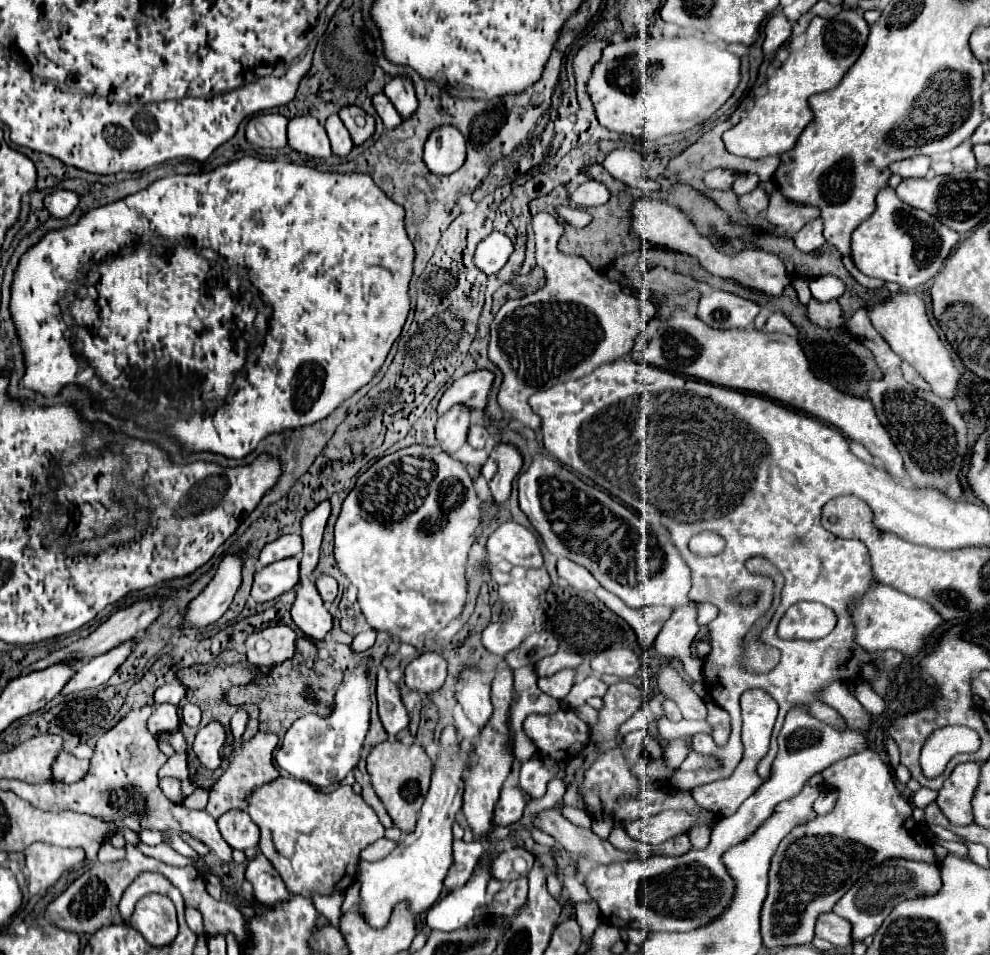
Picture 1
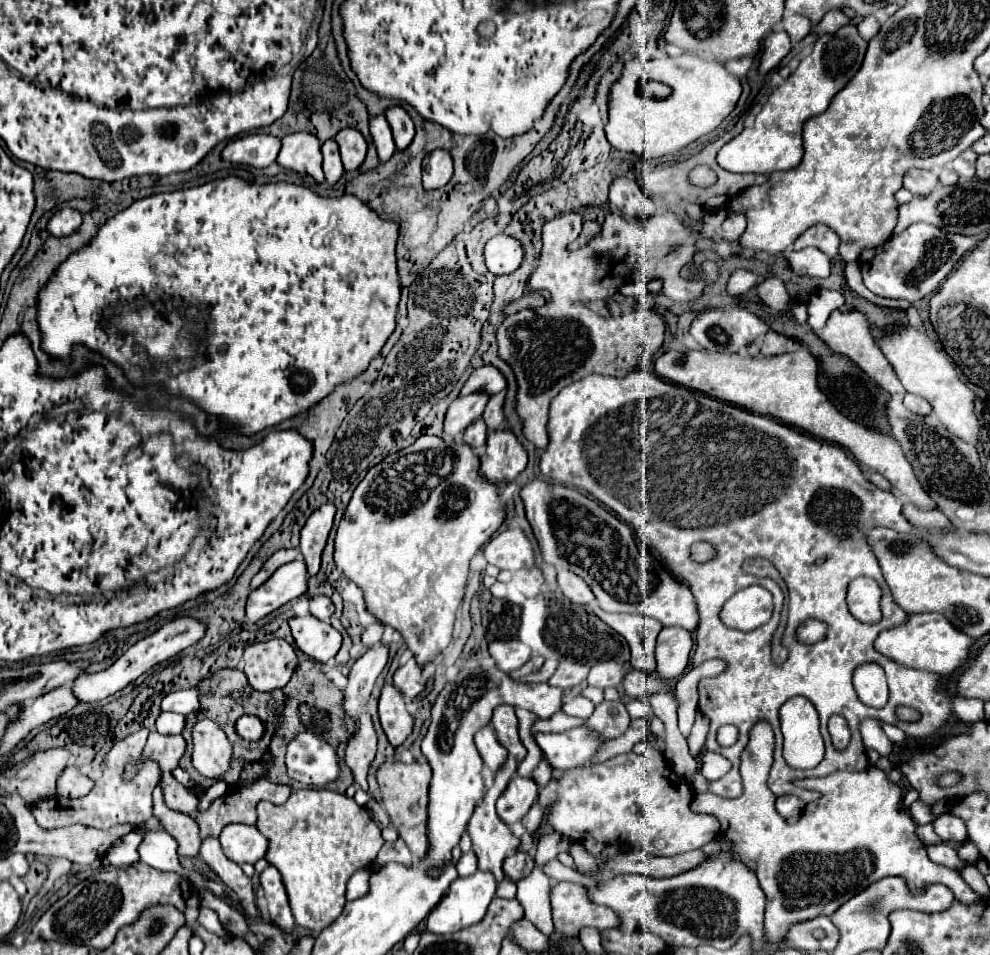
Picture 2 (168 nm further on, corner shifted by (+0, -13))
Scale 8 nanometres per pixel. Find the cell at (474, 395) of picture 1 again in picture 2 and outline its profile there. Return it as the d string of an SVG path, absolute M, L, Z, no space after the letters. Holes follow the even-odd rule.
M485 365L485 367L475 369L475 371L469 375L469 379L465 381L459 397L471 395L471 393L475 393L475 391L483 391L483 393L487 393L489 397L493 397L493 395L497 395L499 391L503 391L505 385L507 385L507 383L505 383L501 371L495 369L493 365Z

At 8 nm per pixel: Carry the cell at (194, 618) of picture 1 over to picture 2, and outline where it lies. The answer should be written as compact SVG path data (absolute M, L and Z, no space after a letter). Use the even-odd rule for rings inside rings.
M177 617L177 619L171 619L161 629L157 629L153 635L149 635L149 637L137 641L133 647L129 647L129 651L125 655L121 655L109 669L105 669L101 673L85 673L85 675L77 677L77 681L73 681L75 697L79 699L79 703L103 701L103 699L119 693L123 687L127 687L129 683L133 683L145 671L149 671L155 665L159 665L159 663L175 657L185 647L195 645L199 639L205 637L205 633L207 633L205 621L199 621L199 619L193 619L193 617Z

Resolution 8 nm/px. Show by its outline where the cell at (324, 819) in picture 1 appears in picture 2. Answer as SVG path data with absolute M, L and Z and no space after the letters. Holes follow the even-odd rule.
M299 789L293 791L291 797L283 805L273 805L269 801L261 801L257 805L257 829L269 841L265 859L273 865L283 879L283 885L289 895L291 913L297 925L319 933L329 927L345 907L345 885L349 877L375 861L379 849L383 847L381 829L373 823L365 807L359 807L351 797L339 795L325 789Z

